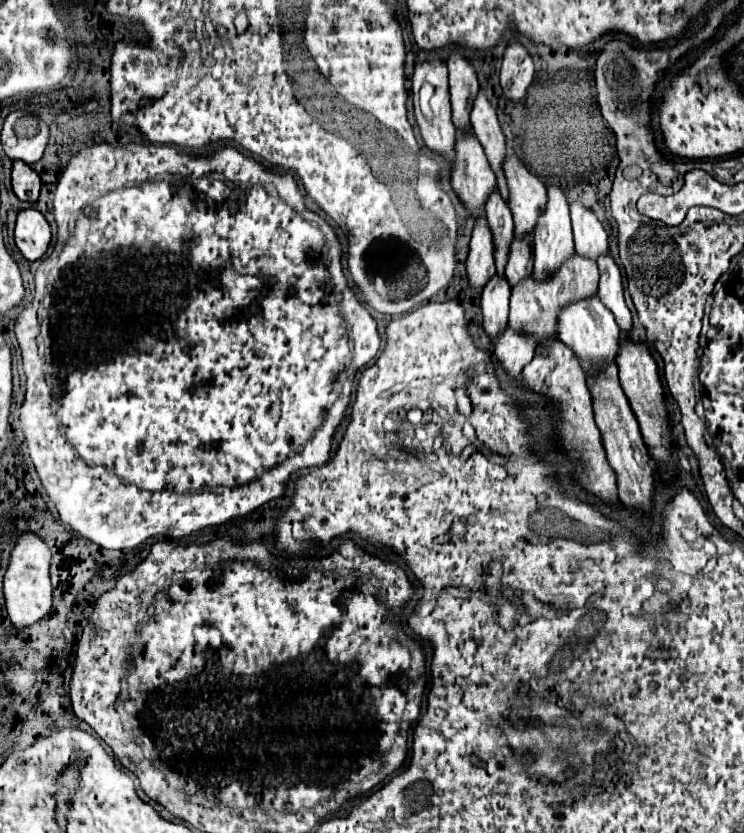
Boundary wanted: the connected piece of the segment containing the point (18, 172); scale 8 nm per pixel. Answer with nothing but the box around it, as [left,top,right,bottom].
[12,161,40,203]

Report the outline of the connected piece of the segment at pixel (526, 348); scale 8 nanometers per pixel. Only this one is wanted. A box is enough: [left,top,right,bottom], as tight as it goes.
[494,325,536,377]

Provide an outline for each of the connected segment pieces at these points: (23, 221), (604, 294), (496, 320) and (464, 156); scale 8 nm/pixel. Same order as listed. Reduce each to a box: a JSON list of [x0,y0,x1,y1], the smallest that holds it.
[[14,209,52,261],[598,251,632,333],[480,275,510,339],[452,131,496,215]]

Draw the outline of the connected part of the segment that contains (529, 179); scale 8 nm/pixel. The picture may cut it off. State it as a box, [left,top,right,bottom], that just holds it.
[502,155,546,237]

